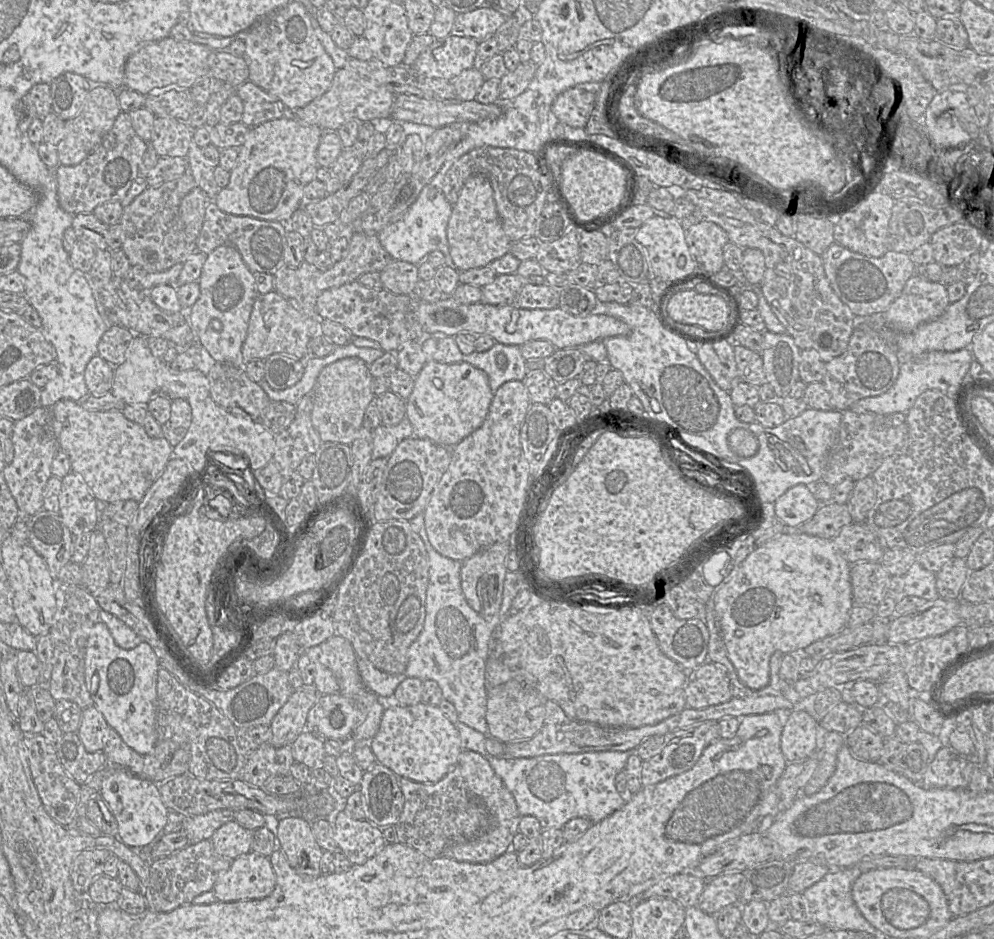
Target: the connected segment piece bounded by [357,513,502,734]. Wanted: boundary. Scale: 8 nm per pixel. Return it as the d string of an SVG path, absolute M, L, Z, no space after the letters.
M423 513L416 515L409 523L423 541L429 561L424 626L408 650L408 662L403 674L390 674L376 668L365 659L357 659L362 682L378 697L391 702L395 689L406 677L436 681L445 700L455 707L458 720L483 734L488 734L485 664L490 641L502 621L500 611L496 617L490 619L484 619L475 612L462 591L462 562L442 556L431 546L425 530Z

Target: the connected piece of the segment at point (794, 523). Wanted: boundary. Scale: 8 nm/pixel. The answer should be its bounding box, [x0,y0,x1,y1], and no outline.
[773,484,820,528]

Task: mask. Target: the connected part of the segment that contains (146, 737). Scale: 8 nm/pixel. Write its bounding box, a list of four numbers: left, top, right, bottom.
[85,621,159,756]

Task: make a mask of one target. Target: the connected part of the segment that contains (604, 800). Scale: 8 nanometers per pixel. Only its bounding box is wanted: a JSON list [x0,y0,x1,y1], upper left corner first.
[486,751,634,829]

